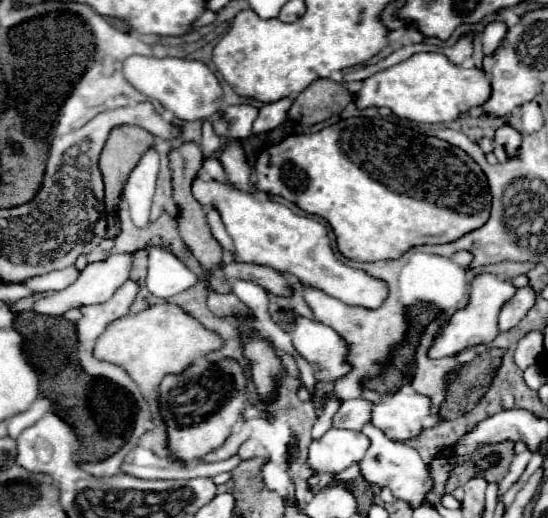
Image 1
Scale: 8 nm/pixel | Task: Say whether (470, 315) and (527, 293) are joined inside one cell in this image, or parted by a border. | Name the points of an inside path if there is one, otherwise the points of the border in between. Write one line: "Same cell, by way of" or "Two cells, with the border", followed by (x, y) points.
Two cells, with the border (499, 334), (498, 317), (500, 309), (508, 299), (514, 296), (517, 288)

